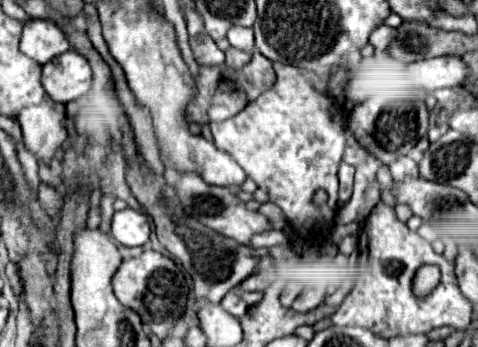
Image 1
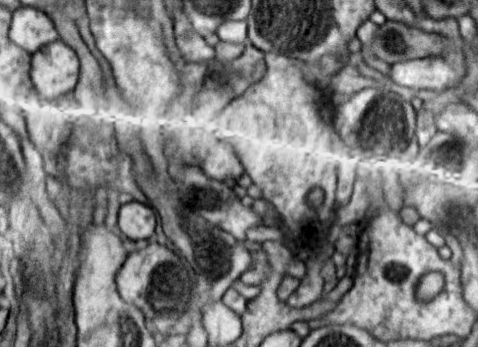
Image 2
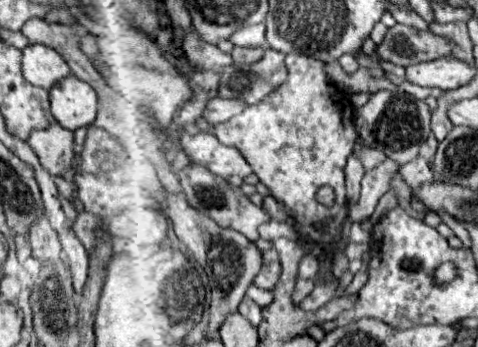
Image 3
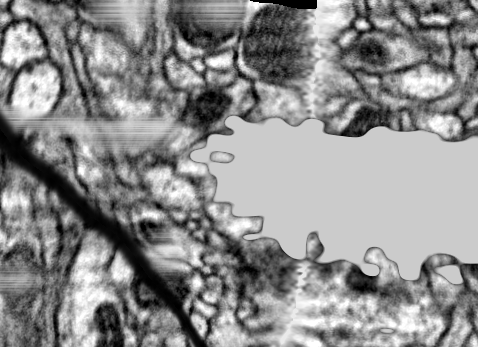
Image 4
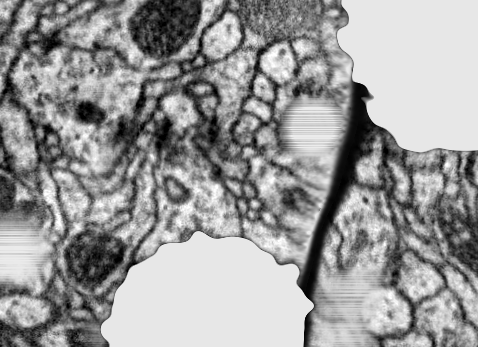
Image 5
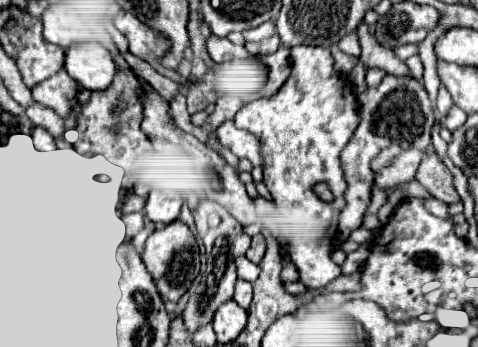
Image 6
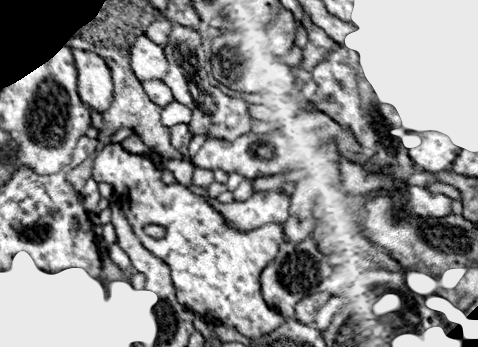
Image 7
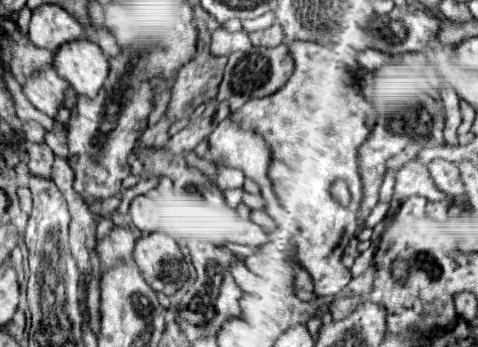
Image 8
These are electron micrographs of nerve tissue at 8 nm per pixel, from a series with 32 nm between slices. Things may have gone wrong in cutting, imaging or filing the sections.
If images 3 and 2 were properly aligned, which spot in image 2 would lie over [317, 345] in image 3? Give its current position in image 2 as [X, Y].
[300, 342]

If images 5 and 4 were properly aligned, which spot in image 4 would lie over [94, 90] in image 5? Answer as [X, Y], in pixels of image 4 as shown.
[358, 307]

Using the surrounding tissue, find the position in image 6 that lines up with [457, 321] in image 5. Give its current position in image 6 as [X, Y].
[21, 56]

